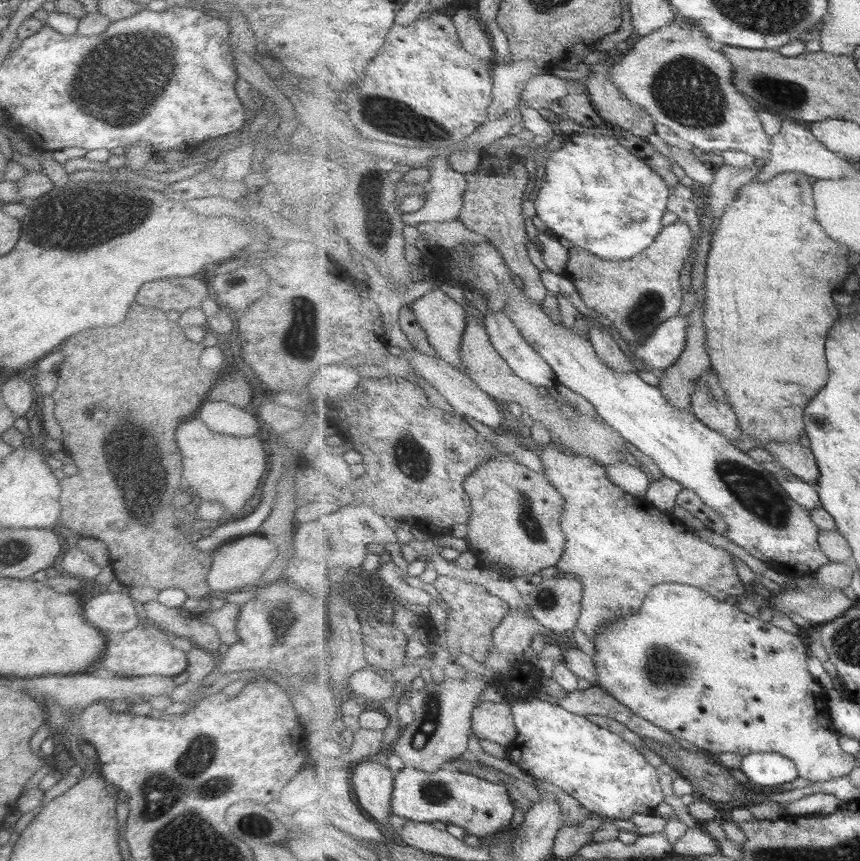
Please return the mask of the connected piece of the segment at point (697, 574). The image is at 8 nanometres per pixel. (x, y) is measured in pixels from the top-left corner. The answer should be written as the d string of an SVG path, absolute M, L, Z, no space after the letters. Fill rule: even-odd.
M553 443L544 446L529 444L528 447L539 454L539 458L545 464L545 475L565 500L562 528L568 536L568 544L556 568L558 573L577 575L584 584L582 613L577 628L586 634L591 642L594 642L594 636L600 630L600 626L616 621L619 616L639 612L651 588L663 582L679 582L700 587L720 601L725 601L730 596L747 594L746 584L737 575L737 569L733 565L733 554L701 539L694 529L685 525L673 513L661 511L645 498L635 497L623 491L609 479L605 467L587 457L560 450Z

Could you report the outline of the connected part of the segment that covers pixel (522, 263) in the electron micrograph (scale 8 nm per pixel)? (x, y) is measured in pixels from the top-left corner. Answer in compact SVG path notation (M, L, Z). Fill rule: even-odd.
M519 154L507 157L507 160L495 157L487 158L483 166L513 166L513 176L503 177L503 173L494 175L467 176L467 188L463 193L464 205L461 209L459 219L469 228L469 230L485 236L491 241L503 254L509 268L515 275L523 279L523 290L538 303L543 304L545 297L549 294L547 288L541 282L541 270L531 262L529 258L529 234L525 230L525 218L523 218L523 198L529 182L529 172L523 165ZM515 157L517 164L515 164ZM517 168L517 170L515 170Z

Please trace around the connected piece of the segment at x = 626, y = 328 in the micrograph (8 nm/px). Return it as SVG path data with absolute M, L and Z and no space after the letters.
M685 220L665 227L654 243L629 260L602 259L590 250L570 245L566 276L572 281L588 308L615 322L619 334L630 347L648 339L660 324L680 314L684 303L681 276L691 256L693 231Z

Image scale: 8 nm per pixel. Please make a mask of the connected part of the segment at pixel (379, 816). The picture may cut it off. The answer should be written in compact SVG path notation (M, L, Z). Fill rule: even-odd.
M363 761L354 770L352 784L358 803L382 828L387 826L387 818L393 814L395 782L391 769L377 762Z

